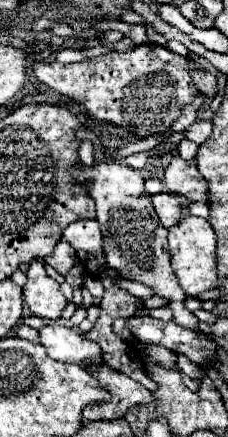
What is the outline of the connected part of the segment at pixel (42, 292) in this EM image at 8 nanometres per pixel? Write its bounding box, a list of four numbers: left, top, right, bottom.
[24,260,66,318]

